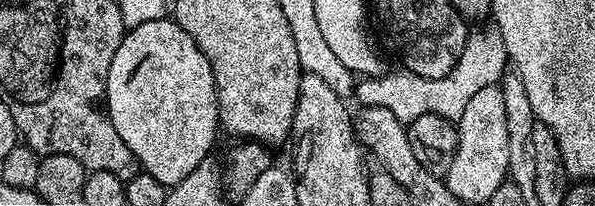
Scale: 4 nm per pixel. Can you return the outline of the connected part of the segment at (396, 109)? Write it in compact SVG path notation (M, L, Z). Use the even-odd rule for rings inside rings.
M497 29L471 31L466 38L460 60L448 76L424 78L407 70L396 74L385 73L361 79L356 88L356 96L363 107L374 106L388 108L403 125L410 125L412 120L426 114L438 114L446 119L459 121L468 102L481 89L497 85L505 75L509 63L507 49Z

